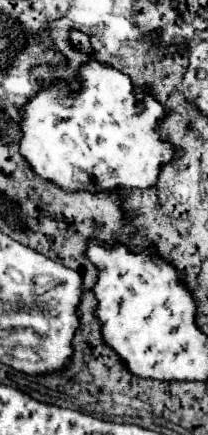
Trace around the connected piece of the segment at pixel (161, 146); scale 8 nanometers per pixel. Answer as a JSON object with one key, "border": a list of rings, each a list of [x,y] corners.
{"border":[[[71,28],[69,42],[75,50],[81,50],[89,56],[89,60],[81,64],[77,72],[79,90],[73,90],[65,80],[51,80],[51,82],[39,80],[41,84],[39,92],[19,108],[21,114],[19,154],[37,176],[41,176],[47,182],[53,182],[65,192],[85,192],[85,190],[89,190],[91,194],[113,192],[119,198],[127,198],[135,190],[155,188],[163,166],[171,164],[177,156],[177,148],[169,140],[163,140],[159,134],[159,124],[169,118],[169,112],[151,94],[149,88],[143,88],[143,98],[139,100],[135,96],[135,84],[125,72],[109,64],[101,64],[95,58],[95,48],[87,32]]]}

